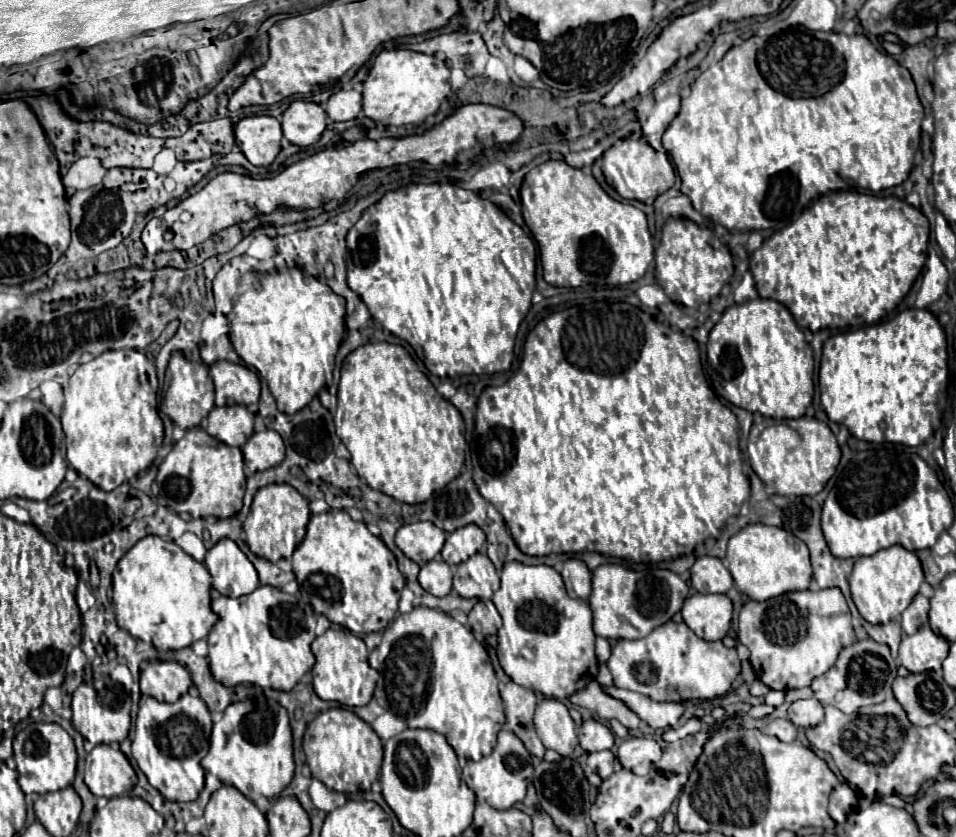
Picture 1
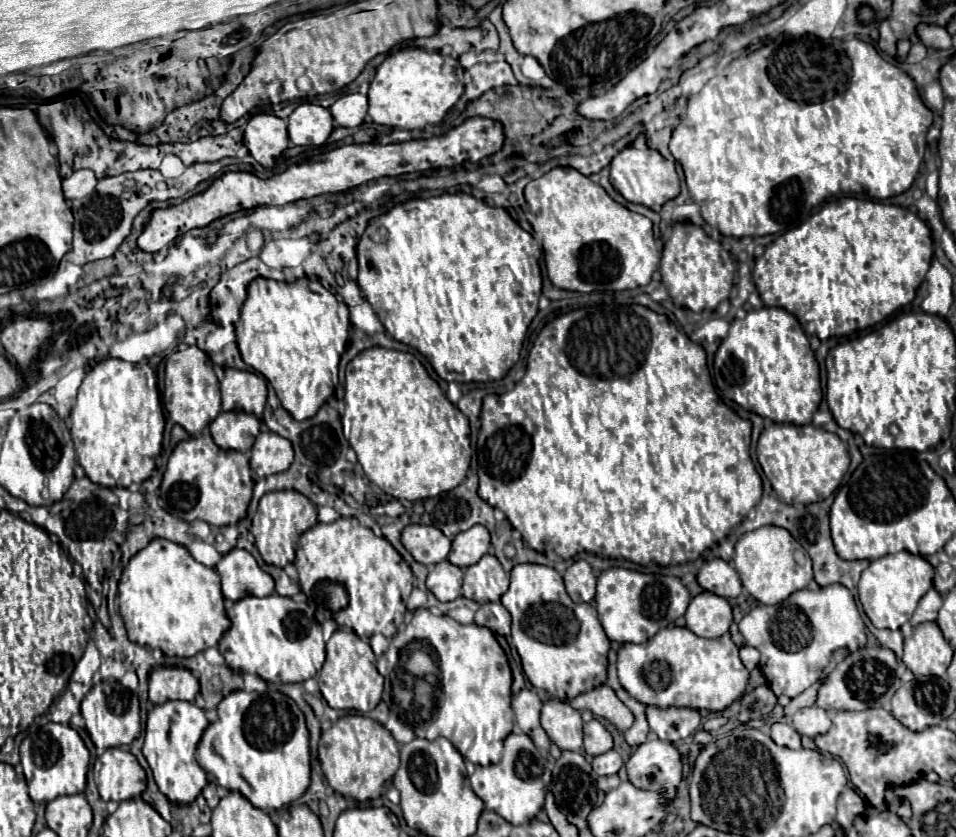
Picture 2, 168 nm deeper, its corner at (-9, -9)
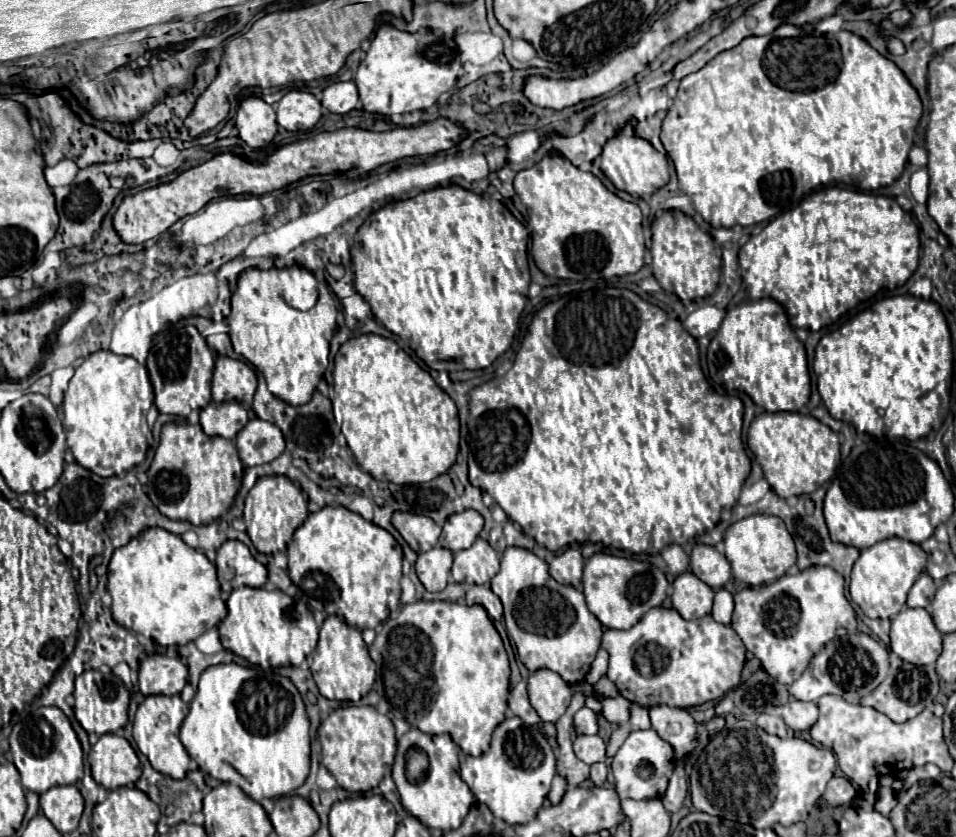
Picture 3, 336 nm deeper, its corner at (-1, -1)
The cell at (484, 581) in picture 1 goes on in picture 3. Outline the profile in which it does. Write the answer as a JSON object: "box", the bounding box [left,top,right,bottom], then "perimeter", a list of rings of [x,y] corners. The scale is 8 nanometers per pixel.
{"box":[452,539,500,585],"perimeter":[[[476,539],[476,543],[470,549],[454,553],[452,577],[456,583],[466,585],[490,583],[490,579],[498,573],[498,569],[500,557],[484,539]]]}

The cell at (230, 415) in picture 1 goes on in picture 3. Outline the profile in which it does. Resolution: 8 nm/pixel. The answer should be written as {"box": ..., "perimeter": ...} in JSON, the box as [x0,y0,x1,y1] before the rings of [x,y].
{"box":[200,401,248,439],"perimeter":[[[232,401],[232,403],[210,403],[200,411],[200,425],[206,435],[214,437],[224,437],[224,439],[234,439],[238,431],[248,423],[248,411]]]}

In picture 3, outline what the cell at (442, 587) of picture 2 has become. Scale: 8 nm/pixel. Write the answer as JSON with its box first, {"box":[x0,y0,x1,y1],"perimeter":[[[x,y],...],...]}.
{"box":[416,547,452,591],"perimeter":[[[434,547],[432,551],[420,553],[416,561],[416,573],[420,583],[428,591],[442,591],[448,585],[452,569],[452,553],[444,547]]]}

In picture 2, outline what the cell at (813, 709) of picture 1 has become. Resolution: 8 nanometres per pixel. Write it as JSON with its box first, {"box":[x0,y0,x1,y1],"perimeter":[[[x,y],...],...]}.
{"box":[792,707,830,737],"perimeter":[[[804,707],[798,709],[792,717],[792,725],[800,735],[816,737],[820,733],[826,733],[830,729],[830,717],[824,709],[818,707]]]}

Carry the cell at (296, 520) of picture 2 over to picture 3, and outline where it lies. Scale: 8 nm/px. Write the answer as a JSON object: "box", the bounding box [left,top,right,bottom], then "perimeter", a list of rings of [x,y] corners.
{"box":[244,475,308,555],"perimeter":[[[284,475],[260,477],[246,497],[246,507],[244,507],[244,523],[248,527],[246,531],[256,551],[264,555],[286,551],[292,533],[300,527],[300,523],[304,523],[306,517],[308,517],[308,509],[302,491]]]}

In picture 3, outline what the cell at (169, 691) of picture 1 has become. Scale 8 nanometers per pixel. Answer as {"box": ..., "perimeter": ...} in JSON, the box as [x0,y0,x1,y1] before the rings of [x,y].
{"box":[138,655,188,695],"perimeter":[[[150,655],[140,663],[138,687],[142,695],[178,695],[188,683],[188,667],[178,657]]]}

